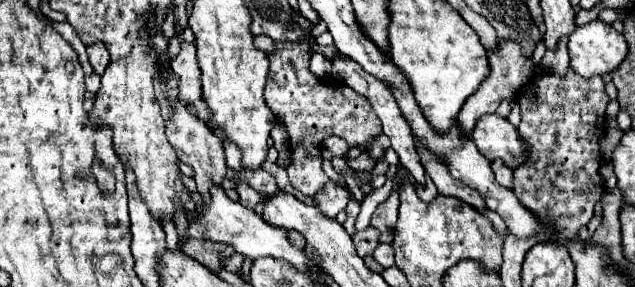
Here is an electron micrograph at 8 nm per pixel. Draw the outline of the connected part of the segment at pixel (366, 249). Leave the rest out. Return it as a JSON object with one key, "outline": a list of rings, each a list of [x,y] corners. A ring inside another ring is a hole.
{"outline":[[[369,226],[363,231],[357,232],[352,237],[353,243],[356,244],[356,252],[358,252],[358,256],[370,256],[374,250],[376,250],[376,246],[380,244],[380,230],[376,230],[376,228],[372,228]]]}

